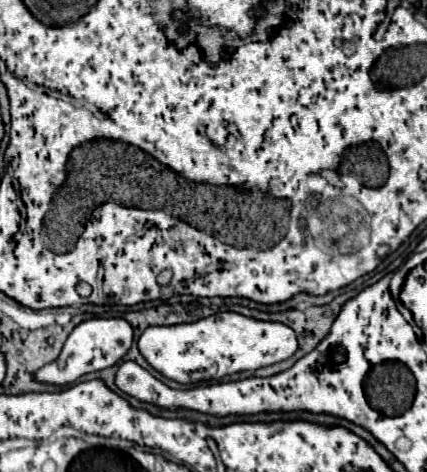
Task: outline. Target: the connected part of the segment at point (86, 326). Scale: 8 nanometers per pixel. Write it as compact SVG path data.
M89 319L89 321L83 321L69 335L61 355L53 363L37 370L34 378L45 385L59 385L59 387L71 385L81 375L101 371L101 369L107 369L107 367L113 367L115 363L119 363L119 359L123 359L123 355L129 351L131 343L133 343L133 329L125 319Z

